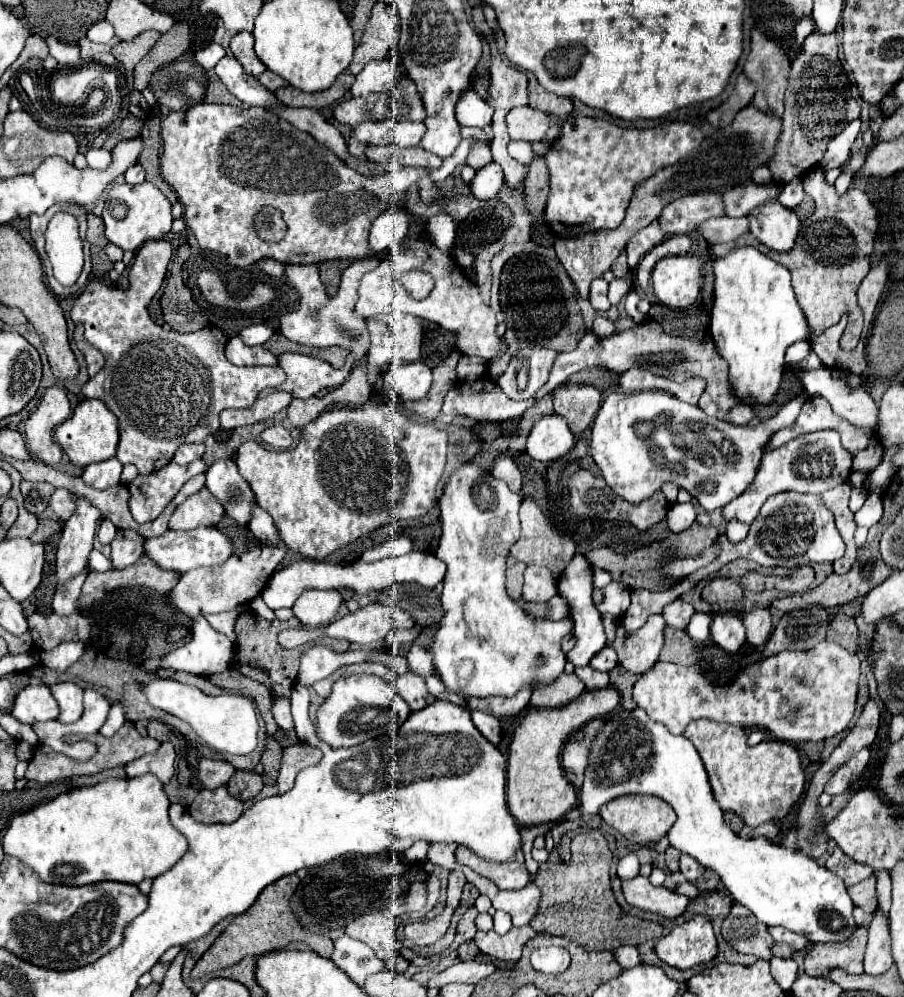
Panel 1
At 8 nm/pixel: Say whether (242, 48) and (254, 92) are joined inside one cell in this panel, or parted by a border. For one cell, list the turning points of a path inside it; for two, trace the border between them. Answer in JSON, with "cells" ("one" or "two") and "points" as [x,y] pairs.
{"cells":"two","points":[[230,53],[233,54],[233,56],[236,57],[236,59],[238,59],[238,61],[242,64],[244,71],[246,71],[248,75],[258,78]]}

